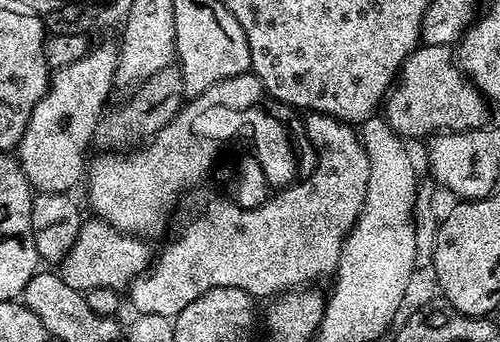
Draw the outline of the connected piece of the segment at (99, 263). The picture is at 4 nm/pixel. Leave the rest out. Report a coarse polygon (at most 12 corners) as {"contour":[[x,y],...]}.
{"contour":[[89,218],[59,265],[71,290],[128,289],[154,249]]}

